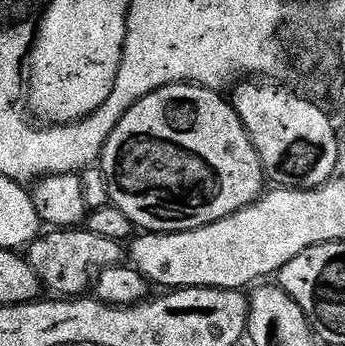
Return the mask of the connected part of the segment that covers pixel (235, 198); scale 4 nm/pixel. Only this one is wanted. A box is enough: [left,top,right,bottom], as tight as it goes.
[100,84,268,232]

